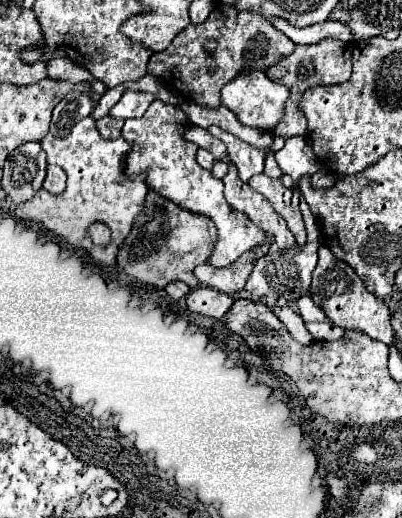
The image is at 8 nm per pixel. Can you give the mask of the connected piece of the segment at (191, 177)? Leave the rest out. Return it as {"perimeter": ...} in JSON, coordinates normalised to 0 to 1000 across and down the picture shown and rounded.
{"perimeter":[[[381,195],[351,230],[311,234],[306,264],[331,280],[316,303],[316,338],[361,334],[361,349],[376,365],[386,365],[400,380],[440,392],[445,400],[510,415],[530,423],[540,438],[540,465],[515,496],[515,508],[530,515],[575,515],[604,488],[629,485],[634,500],[654,496],[669,485],[679,461],[649,446],[644,438],[614,438],[619,423],[600,407],[580,407],[555,380],[555,349],[535,346],[520,330],[510,330],[490,311],[490,280],[455,268],[455,257],[475,245],[460,218],[405,195]]]}

